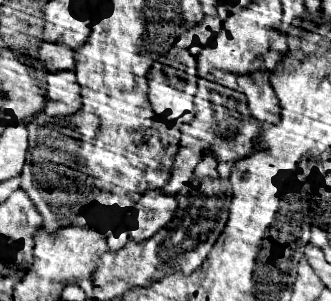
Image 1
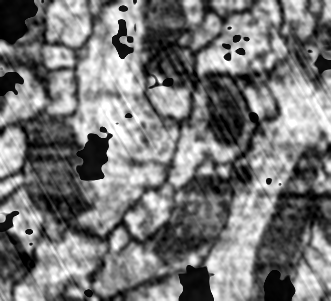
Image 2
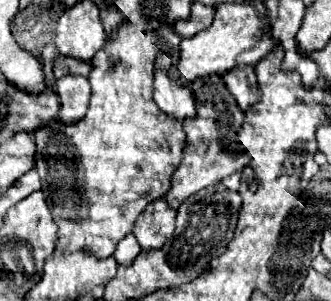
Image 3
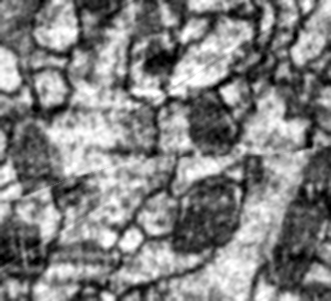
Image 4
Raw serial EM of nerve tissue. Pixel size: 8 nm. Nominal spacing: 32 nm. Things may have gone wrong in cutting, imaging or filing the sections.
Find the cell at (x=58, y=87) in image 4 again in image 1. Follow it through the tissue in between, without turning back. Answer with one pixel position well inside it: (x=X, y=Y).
(x=64, y=98)

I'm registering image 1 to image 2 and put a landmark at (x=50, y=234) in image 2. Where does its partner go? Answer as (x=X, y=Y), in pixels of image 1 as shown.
(x=50, y=234)

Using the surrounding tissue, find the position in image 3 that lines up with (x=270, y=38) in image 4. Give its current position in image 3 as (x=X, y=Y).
(x=274, y=27)

